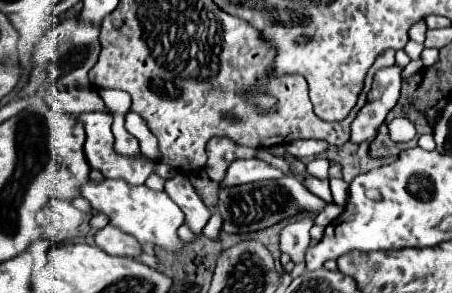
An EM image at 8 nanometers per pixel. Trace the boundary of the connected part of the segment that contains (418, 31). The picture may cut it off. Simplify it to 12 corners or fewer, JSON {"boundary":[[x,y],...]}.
{"boundary":[[420,20],[409,29],[409,39],[423,44],[427,25]]}

